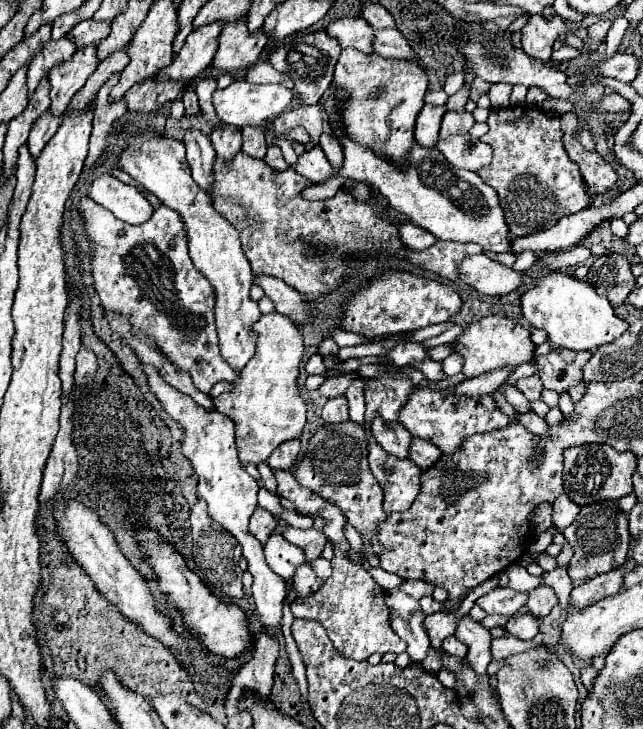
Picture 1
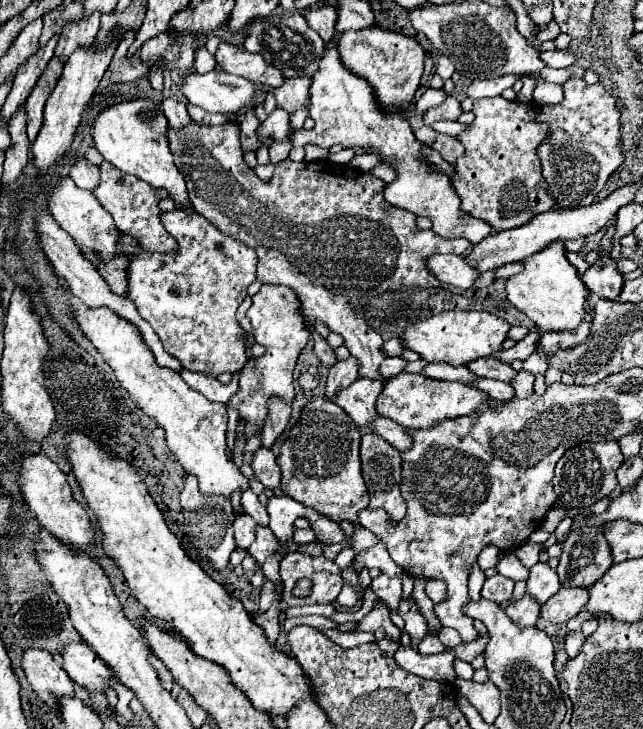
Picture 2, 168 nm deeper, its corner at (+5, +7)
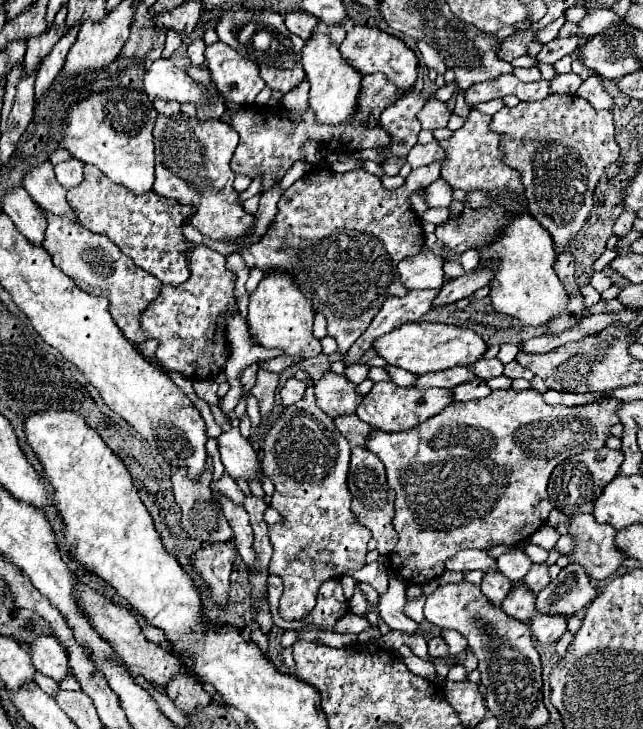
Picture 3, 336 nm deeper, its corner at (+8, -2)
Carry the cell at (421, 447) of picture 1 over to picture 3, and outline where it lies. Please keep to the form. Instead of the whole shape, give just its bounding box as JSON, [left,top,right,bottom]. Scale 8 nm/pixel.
[335,414,371,446]

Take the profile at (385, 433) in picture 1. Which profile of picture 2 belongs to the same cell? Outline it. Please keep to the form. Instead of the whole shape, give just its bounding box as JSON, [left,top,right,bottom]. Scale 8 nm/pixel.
[332,379,384,425]

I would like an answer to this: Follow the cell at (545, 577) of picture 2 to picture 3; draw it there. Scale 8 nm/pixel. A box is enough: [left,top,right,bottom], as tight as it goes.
[525,564,551,594]

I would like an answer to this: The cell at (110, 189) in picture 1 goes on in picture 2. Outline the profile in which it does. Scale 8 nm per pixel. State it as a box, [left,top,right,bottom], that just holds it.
[70,159,98,191]

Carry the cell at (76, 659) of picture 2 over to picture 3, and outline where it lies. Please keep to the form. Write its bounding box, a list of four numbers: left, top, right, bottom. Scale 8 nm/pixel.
[31,636,73,682]

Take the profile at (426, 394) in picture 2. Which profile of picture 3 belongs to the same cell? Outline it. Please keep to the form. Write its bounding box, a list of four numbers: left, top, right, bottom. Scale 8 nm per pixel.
[357,382,453,432]

